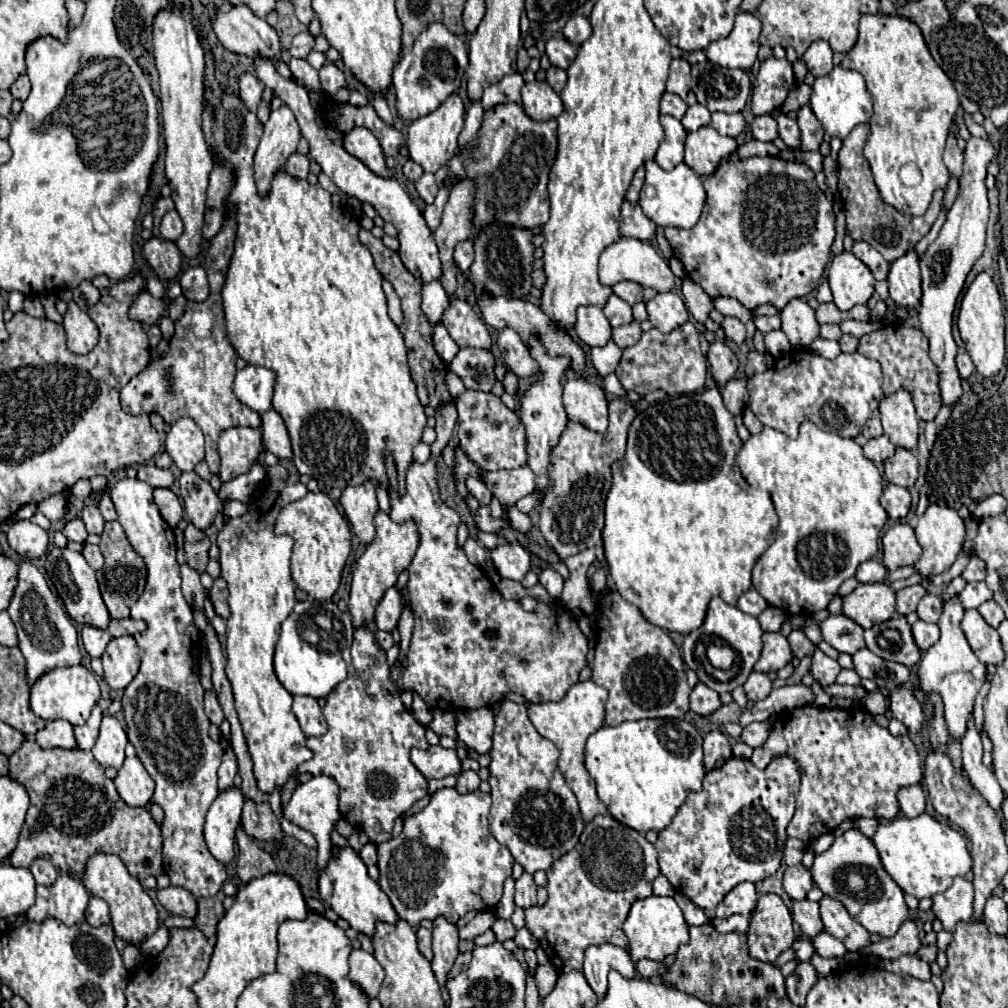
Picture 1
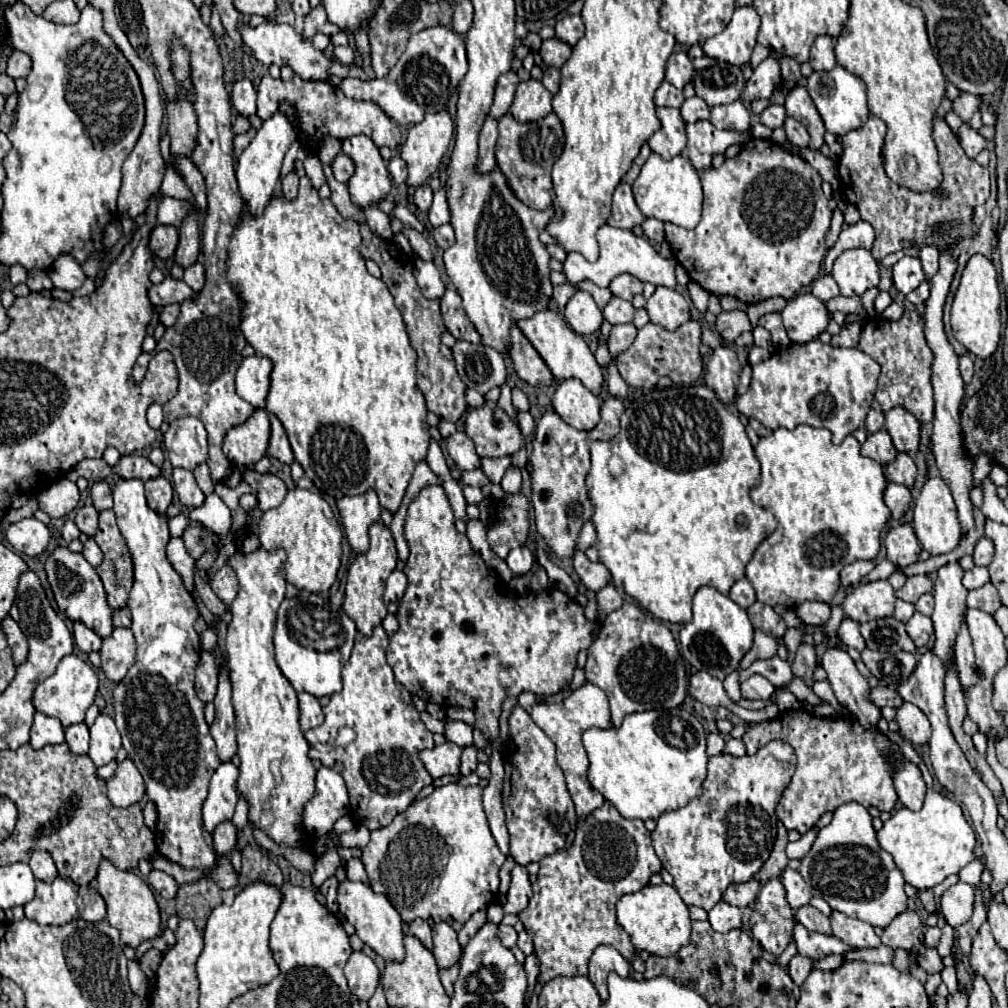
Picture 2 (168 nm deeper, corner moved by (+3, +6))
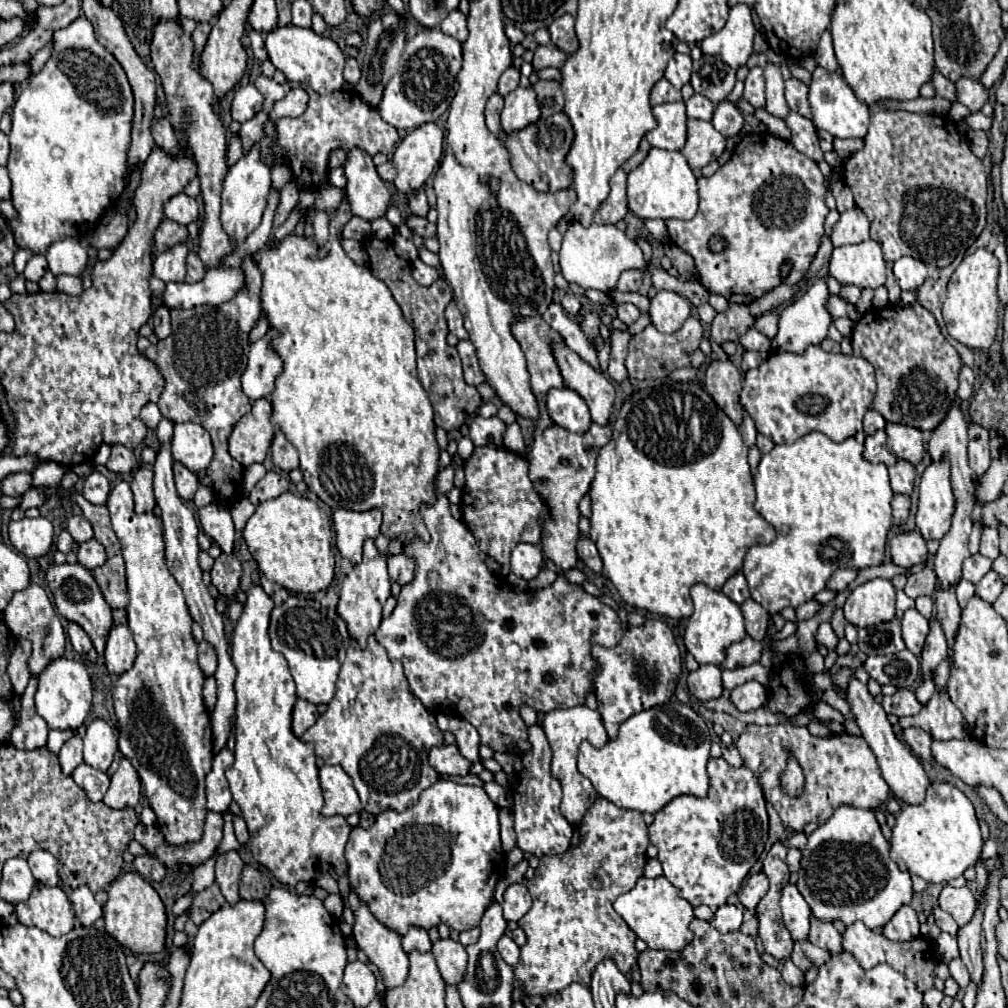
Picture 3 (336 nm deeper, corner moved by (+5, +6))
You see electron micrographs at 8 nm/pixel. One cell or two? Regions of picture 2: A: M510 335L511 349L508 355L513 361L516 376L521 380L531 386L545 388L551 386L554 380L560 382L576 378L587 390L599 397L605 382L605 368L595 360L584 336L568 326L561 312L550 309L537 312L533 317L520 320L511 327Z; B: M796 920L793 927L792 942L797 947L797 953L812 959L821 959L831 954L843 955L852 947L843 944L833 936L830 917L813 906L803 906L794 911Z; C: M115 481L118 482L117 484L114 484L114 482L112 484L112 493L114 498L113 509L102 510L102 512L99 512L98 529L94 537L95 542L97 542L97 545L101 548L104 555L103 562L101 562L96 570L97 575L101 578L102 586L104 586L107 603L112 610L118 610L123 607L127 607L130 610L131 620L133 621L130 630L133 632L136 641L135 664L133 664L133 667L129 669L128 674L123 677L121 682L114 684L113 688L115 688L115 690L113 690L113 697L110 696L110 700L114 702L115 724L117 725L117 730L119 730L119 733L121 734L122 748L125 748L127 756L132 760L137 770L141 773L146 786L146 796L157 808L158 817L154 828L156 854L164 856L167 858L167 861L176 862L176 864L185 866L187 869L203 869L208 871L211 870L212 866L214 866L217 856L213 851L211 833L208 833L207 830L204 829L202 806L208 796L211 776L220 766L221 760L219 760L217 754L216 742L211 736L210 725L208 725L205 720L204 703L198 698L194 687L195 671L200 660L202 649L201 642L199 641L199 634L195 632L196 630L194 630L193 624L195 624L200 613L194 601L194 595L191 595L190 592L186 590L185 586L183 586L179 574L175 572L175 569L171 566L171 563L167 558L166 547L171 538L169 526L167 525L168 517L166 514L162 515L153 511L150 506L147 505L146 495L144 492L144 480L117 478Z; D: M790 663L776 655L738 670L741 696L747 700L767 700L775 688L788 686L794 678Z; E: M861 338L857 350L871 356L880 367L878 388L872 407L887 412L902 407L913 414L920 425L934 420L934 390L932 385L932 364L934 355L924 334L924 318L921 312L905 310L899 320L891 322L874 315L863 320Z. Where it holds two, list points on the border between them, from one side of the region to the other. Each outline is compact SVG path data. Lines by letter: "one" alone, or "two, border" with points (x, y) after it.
A: two, border (516, 324), (544, 361), (554, 379)
B: two, border (796, 921), (808, 929), (831, 935)
C: two, border (113, 509), (116, 526), (126, 543), (132, 561), (132, 586), (126, 598), (126, 606)
D: two, border (740, 682), (754, 673), (759, 673), (776, 687)
E: one

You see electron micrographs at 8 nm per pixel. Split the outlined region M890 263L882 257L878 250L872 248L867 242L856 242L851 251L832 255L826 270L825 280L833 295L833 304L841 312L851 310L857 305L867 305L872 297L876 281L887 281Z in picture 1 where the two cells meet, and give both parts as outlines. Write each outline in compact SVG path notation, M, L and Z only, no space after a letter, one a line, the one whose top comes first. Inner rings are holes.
M856 242L851 252L858 260L864 262L868 269L874 275L876 281L887 281L888 273L890 270L890 263L882 257L878 250L872 248L867 242Z
M851 251L832 255L825 280L833 295L833 304L841 312L857 305L867 305L876 282L868 266Z

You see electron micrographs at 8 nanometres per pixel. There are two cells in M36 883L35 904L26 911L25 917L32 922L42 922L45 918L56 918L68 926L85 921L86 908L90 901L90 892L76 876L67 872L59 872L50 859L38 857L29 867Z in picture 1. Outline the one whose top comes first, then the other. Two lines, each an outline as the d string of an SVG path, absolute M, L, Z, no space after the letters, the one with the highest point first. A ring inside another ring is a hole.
M38 857L34 859L29 867L30 873L34 875L36 885L50 886L54 884L59 876L59 871L52 865L50 859Z
M60 872L54 884L36 885L35 904L26 911L25 917L32 922L56 918L68 926L85 921L90 892L76 876Z

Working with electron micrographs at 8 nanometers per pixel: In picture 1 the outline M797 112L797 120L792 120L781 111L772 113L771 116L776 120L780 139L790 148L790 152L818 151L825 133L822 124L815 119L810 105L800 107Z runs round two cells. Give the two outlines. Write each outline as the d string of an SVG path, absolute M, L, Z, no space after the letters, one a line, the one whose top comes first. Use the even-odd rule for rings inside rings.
M804 105L798 110L797 123L801 133L801 143L797 151L818 151L825 130L819 120L815 119L810 105Z
M781 111L773 112L771 116L776 120L778 134L782 142L790 148L790 152L797 151L801 143L801 133L797 120L792 120Z

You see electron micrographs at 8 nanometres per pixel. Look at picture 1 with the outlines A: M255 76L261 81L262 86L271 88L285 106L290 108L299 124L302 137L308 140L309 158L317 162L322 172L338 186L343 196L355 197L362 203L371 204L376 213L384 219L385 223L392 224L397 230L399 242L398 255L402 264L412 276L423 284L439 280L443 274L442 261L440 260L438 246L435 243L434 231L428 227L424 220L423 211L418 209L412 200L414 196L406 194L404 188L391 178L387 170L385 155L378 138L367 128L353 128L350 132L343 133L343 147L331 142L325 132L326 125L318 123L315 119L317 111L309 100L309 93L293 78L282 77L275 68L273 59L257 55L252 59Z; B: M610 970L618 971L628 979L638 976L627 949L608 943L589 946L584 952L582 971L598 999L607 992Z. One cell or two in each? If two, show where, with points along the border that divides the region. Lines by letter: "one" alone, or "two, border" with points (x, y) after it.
A: two, border (342, 147), (375, 173), (382, 176), (388, 175)
B: one

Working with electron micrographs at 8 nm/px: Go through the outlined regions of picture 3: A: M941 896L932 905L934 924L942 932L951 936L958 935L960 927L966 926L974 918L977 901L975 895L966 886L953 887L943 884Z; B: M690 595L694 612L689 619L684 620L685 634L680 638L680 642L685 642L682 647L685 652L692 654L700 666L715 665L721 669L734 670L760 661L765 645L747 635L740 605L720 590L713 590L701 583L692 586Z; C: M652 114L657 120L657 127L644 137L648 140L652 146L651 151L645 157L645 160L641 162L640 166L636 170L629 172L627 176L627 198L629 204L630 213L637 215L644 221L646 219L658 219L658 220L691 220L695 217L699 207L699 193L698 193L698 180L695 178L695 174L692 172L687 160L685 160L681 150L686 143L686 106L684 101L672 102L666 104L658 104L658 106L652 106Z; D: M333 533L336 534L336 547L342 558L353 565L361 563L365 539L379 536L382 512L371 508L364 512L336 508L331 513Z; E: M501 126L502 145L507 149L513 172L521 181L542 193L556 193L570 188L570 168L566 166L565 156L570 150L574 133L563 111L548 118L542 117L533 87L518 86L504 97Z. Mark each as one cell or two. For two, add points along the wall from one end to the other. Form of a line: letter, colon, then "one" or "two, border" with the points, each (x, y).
A: two, border (935, 903), (946, 911), (960, 926)
B: two, border (748, 635), (734, 642), (726, 650), (726, 656), (720, 667)
C: two, border (651, 147), (666, 149), (680, 151)
D: one
E: two, border (541, 116), (520, 129), (503, 132)

